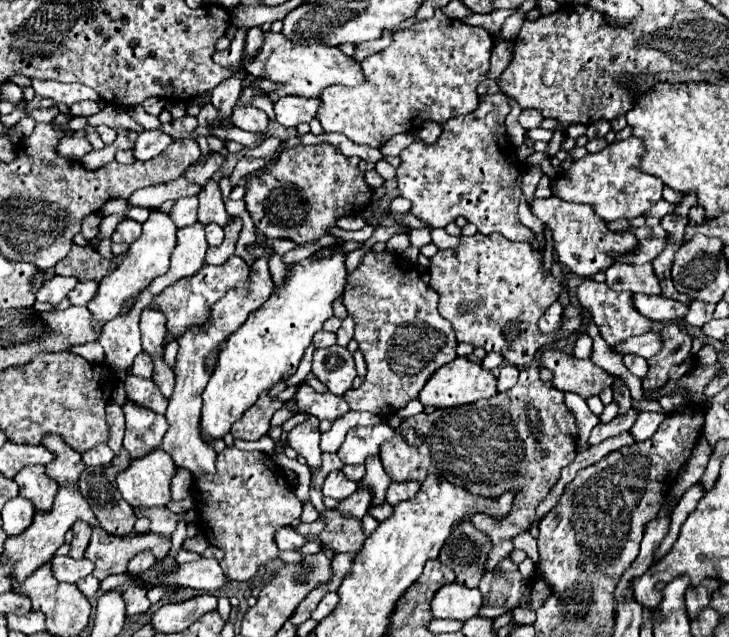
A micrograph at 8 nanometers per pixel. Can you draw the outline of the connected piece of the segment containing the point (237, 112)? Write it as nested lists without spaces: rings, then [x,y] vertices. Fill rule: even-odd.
[[[242,106],[242,108],[234,108],[234,114],[232,114],[232,120],[234,120],[234,126],[246,130],[246,132],[264,132],[266,126],[268,126],[268,116],[266,112],[254,108],[254,106]]]

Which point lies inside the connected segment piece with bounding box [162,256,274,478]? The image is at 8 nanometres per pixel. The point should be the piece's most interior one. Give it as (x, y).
(182, 441)

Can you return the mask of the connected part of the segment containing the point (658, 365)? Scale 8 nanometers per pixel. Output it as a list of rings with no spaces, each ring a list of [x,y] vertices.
[[[668,324],[660,336],[664,340],[664,348],[656,356],[648,358],[650,372],[642,380],[644,390],[656,390],[668,380],[678,380],[696,366],[696,358],[690,354],[692,338],[684,328],[678,324]]]

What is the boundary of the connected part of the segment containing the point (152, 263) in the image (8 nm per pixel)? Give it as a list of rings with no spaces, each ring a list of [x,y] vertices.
[[[162,210],[150,212],[150,218],[144,222],[142,236],[136,242],[132,242],[128,254],[118,264],[118,268],[100,280],[98,294],[88,302],[88,310],[92,312],[94,326],[100,326],[100,324],[116,318],[122,310],[122,304],[128,298],[136,298],[156,276],[168,272],[170,256],[176,248],[176,232],[178,232],[178,228],[172,222],[168,212],[162,212]]]

